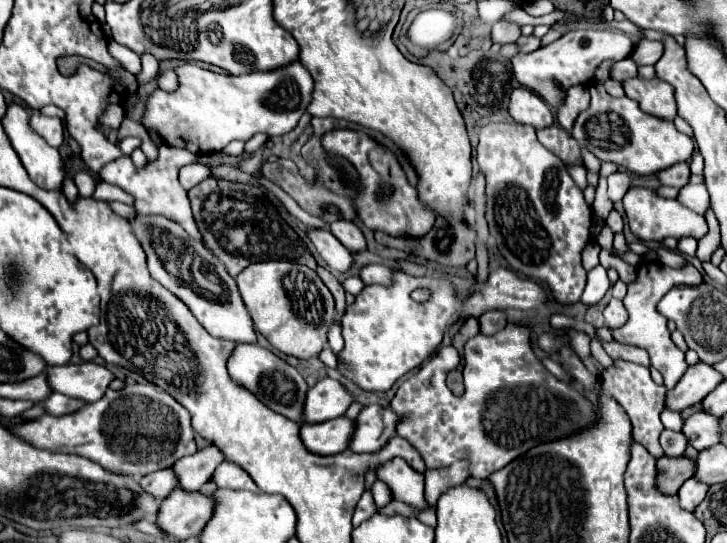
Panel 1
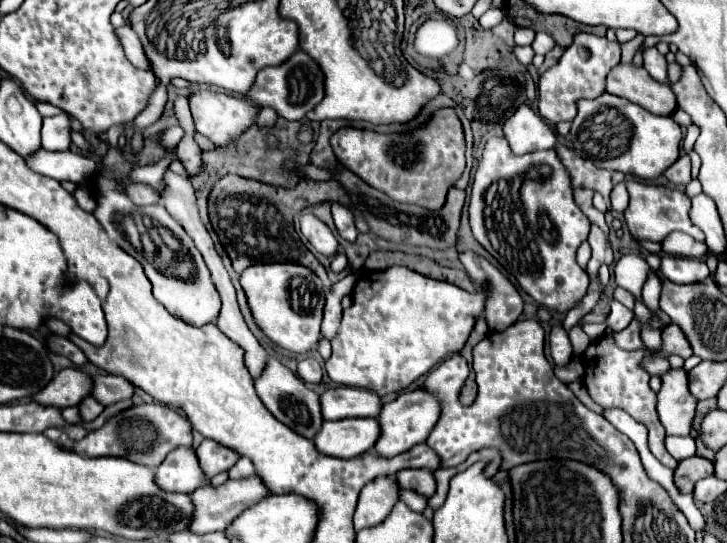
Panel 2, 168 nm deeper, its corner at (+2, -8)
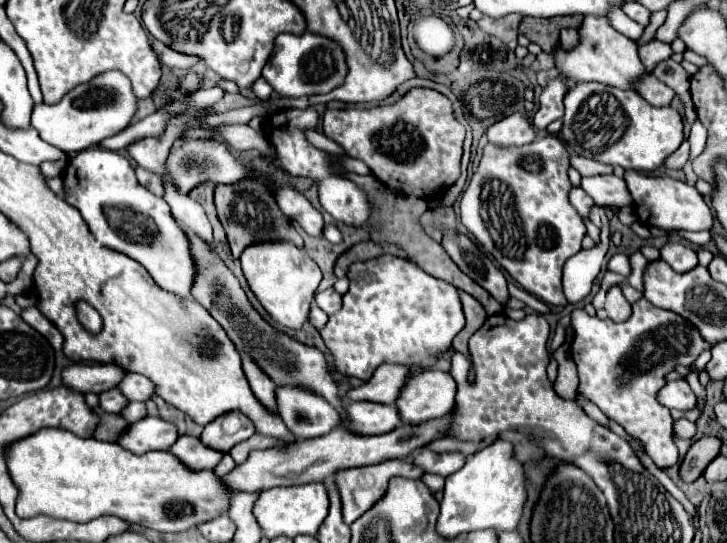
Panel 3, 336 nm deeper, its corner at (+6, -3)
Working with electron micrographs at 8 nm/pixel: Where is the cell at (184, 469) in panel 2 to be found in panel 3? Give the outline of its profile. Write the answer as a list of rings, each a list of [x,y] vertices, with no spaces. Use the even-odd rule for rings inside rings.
[[[189,435],[179,437],[169,451],[173,451],[173,455],[177,455],[187,467],[193,469],[213,469],[225,455],[217,449],[203,445],[199,437],[189,437]]]

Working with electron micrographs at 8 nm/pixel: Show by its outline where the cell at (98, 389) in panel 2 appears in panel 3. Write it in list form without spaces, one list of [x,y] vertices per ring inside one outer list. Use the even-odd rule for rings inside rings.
[[[129,373],[119,387],[121,387],[121,391],[125,391],[129,401],[149,401],[153,395],[157,395],[153,381],[149,381],[145,375],[137,375],[137,373]]]

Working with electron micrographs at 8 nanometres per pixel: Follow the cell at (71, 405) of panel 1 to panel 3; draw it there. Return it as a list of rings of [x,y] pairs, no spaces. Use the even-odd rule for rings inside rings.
[[[109,389],[99,395],[101,397],[101,409],[107,413],[121,413],[127,407],[127,397],[121,393],[121,389]]]

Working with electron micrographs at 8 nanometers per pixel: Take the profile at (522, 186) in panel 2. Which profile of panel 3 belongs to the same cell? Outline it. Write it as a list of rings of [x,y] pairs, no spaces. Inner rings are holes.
[[[545,135],[545,137],[537,137],[533,143],[529,143],[529,145],[521,145],[521,147],[505,147],[505,151],[501,151],[499,147],[485,147],[485,153],[483,153],[483,157],[481,157],[481,163],[479,163],[479,169],[473,173],[473,177],[471,177],[471,181],[469,181],[469,185],[465,187],[465,191],[463,191],[463,195],[461,195],[461,221],[463,221],[463,225],[469,229],[469,233],[483,245],[483,249],[487,251],[487,253],[491,253],[493,257],[495,257],[495,261],[525,289],[525,291],[529,291],[531,295],[535,295],[537,299],[541,299],[543,303],[547,303],[547,305],[559,305],[559,307],[563,307],[563,305],[567,305],[567,299],[565,299],[565,295],[563,295],[563,289],[561,289],[561,273],[563,273],[563,265],[565,265],[565,261],[571,257],[571,255],[575,255],[577,251],[581,251],[581,239],[583,239],[583,235],[585,235],[585,225],[583,225],[583,221],[581,221],[581,215],[575,211],[575,207],[569,203],[569,191],[571,191],[571,181],[569,181],[569,177],[567,177],[567,169],[569,169],[569,151],[567,151],[567,147],[563,145],[563,141],[561,139],[557,139],[555,135]]]

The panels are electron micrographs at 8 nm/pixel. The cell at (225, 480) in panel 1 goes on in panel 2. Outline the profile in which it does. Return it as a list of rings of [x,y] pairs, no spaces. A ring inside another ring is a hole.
[[[241,458],[241,460],[237,460],[237,462],[233,464],[233,468],[229,468],[227,474],[229,474],[229,480],[245,480],[245,478],[251,478],[255,472],[253,472],[251,460]]]

